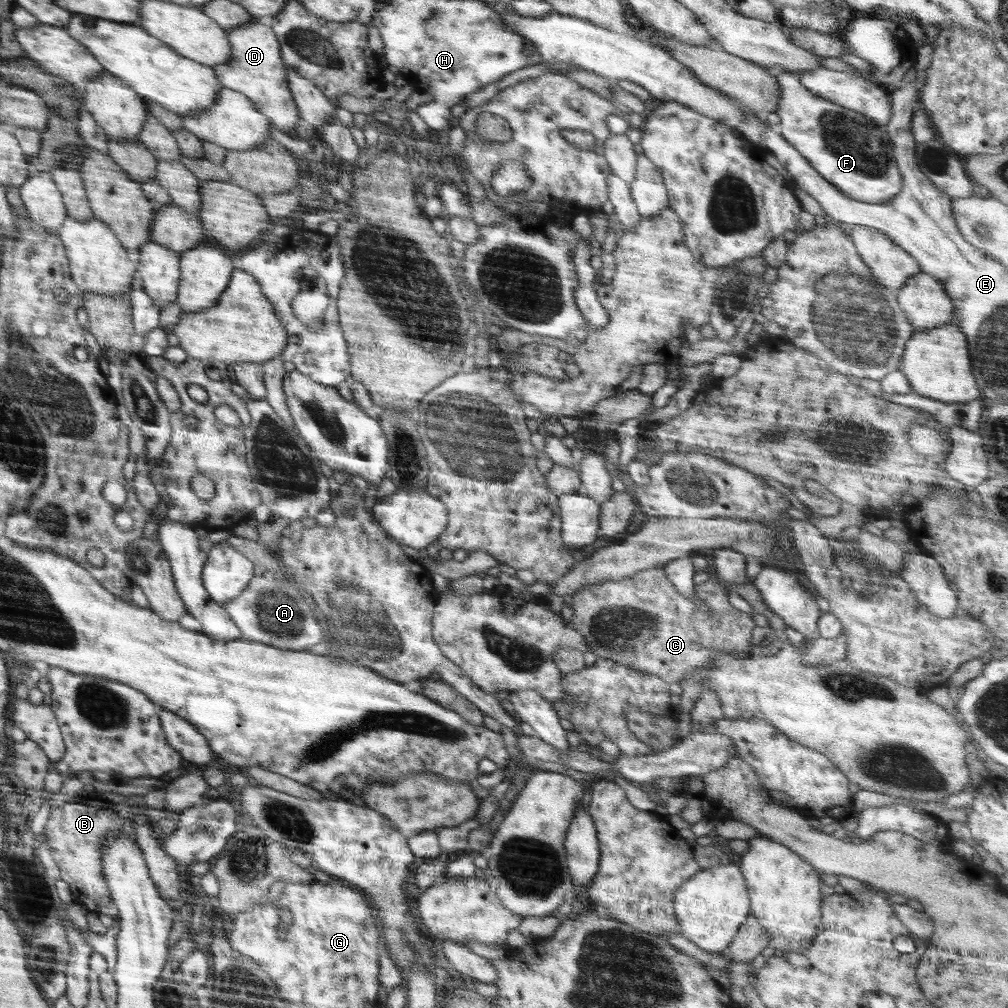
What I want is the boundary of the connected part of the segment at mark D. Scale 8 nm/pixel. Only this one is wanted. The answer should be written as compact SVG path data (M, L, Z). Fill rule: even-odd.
M257 19L250 24L236 26L226 31L232 48L229 62L213 68L216 78L223 87L244 94L255 108L270 119L270 124L287 134L296 134L301 130L301 118L292 91L286 81L287 65L283 62L275 33L264 20Z

